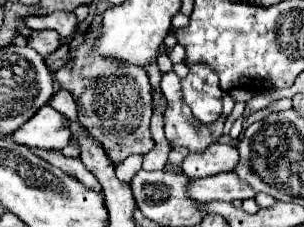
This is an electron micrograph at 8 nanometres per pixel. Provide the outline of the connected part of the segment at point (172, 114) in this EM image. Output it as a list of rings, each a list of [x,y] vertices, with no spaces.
[[[172,69],[162,75],[160,87],[168,101],[164,111],[164,131],[172,147],[180,145],[186,147],[190,153],[202,153],[210,145],[218,143],[218,139],[222,137],[224,119],[218,119],[212,125],[200,123],[192,115],[190,107],[182,101],[180,79]]]

